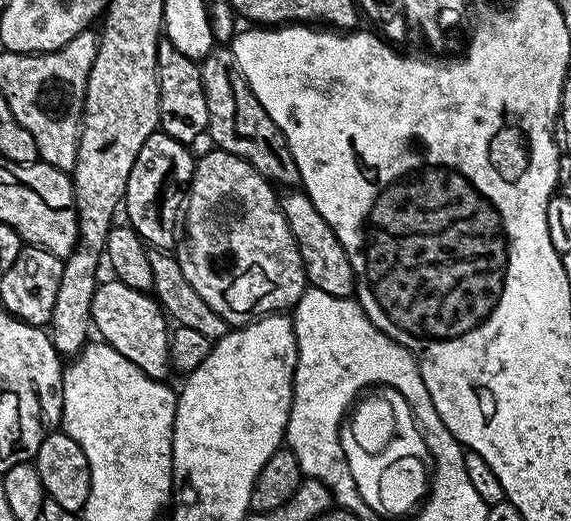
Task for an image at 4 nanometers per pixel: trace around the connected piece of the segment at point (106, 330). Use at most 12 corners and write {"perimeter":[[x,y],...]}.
{"perimeter":[[96,284],[96,334],[147,376],[171,367],[169,318],[151,293]]}

